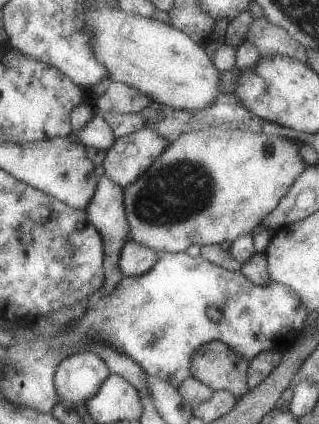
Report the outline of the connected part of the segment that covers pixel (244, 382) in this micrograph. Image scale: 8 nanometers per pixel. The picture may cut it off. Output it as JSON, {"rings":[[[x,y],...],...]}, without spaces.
{"rings":[[[210,341],[196,351],[193,376],[214,391],[227,390],[239,399],[249,390],[249,362],[240,358],[226,343]]]}

